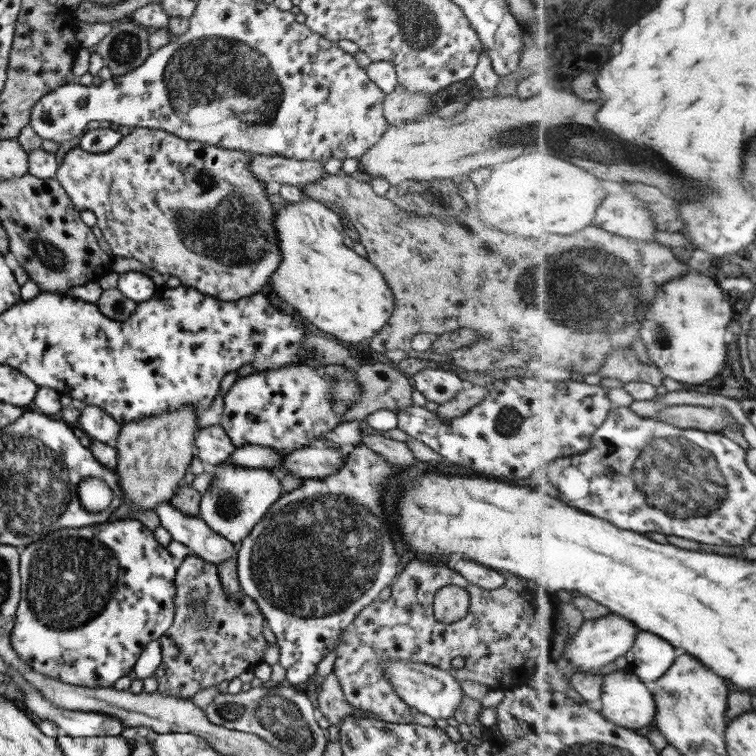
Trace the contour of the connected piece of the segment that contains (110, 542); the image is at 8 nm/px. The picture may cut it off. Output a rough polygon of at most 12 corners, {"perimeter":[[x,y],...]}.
{"perimeter":[[136,519],[19,556],[18,660],[112,687],[175,617]]}

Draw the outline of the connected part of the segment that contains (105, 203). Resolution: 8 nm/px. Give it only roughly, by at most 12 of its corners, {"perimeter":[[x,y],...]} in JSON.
{"perimeter":[[134,127],[55,179],[112,256],[221,301],[278,268],[250,153]]}

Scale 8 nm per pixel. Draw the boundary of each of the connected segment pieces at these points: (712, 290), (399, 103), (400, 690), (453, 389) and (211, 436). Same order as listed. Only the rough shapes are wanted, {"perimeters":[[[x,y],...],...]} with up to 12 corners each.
{"perimeters":[[[706,272],[665,282],[642,321],[665,377],[708,384],[734,306]],[[405,86],[385,94],[383,115],[389,124],[416,120],[419,96]],[[386,662],[396,694],[430,718],[452,718],[464,693],[441,667]],[[422,368],[411,377],[414,390],[442,405],[465,381],[444,369]],[[219,425],[199,429],[197,458],[206,467],[228,461],[236,446]]]}

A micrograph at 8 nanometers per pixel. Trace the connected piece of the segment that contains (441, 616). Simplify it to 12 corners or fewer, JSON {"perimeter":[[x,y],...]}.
{"perimeter":[[461,586],[440,588],[433,602],[440,622],[467,615],[468,592]]}

